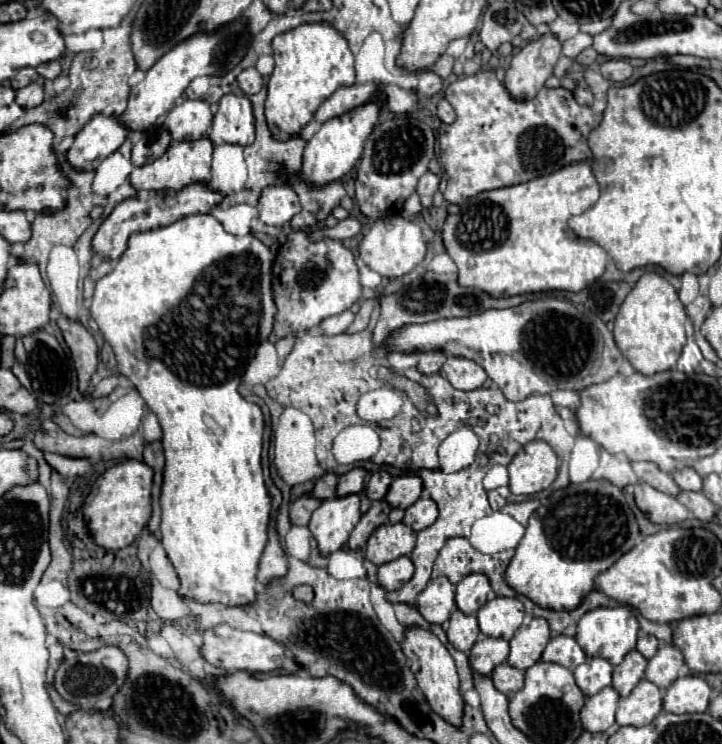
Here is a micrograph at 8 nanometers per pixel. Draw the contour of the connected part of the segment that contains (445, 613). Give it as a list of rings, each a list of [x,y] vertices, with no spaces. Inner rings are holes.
[[[447,577],[431,579],[417,597],[417,605],[429,623],[443,625],[455,609],[455,585]]]

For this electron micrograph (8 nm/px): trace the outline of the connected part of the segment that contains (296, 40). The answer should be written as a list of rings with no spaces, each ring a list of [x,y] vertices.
[[[303,23],[273,39],[275,71],[267,83],[265,117],[273,133],[281,137],[293,137],[299,129],[313,119],[317,107],[331,97],[339,87],[355,83],[355,55],[349,49],[347,39],[331,23]]]

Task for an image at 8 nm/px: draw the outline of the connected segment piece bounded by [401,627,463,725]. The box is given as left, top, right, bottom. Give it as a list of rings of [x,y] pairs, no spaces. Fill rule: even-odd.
[[[407,627],[403,633],[401,649],[405,657],[409,659],[409,667],[413,669],[419,689],[425,693],[431,709],[441,715],[445,721],[453,725],[461,725],[461,715],[463,715],[463,699],[459,695],[459,677],[457,669],[453,663],[453,657],[449,655],[447,647],[439,641],[437,635],[423,627]]]

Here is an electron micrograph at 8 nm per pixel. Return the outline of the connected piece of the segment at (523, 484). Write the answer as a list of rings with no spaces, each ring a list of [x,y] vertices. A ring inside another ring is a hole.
[[[531,441],[513,457],[507,469],[511,493],[535,495],[557,479],[559,459],[549,443]]]

